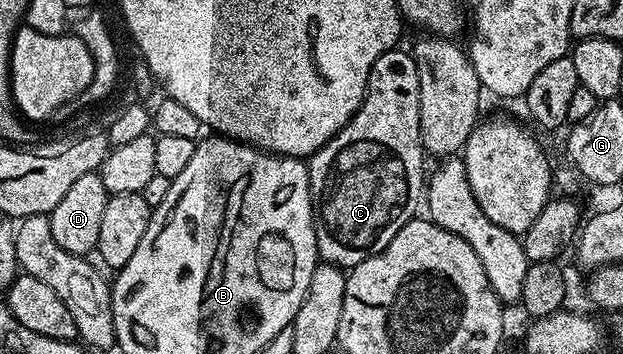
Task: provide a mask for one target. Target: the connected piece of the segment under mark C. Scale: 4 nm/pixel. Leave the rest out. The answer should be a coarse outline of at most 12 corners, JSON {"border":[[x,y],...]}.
{"border":[[382,53],[309,158],[320,258],[349,271],[421,209],[416,58]]}

